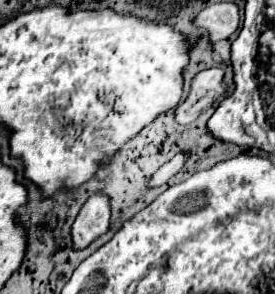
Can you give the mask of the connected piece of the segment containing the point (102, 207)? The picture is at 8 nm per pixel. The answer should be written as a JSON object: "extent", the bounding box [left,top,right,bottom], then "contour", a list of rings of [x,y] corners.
{"extent":[71,193,111,249],"contour":[[[105,193],[91,195],[85,205],[81,207],[71,235],[73,235],[73,247],[83,249],[91,241],[95,241],[99,235],[103,235],[109,229],[109,217],[111,217],[111,205],[109,197]]]}

